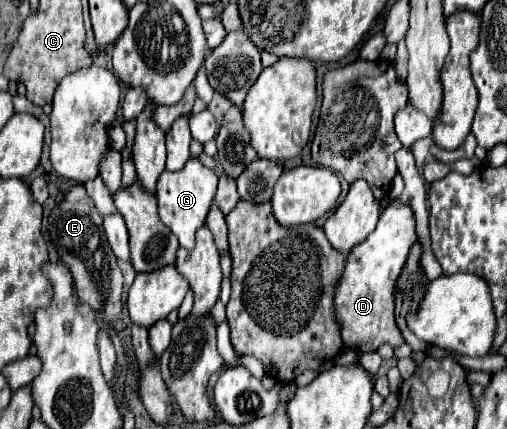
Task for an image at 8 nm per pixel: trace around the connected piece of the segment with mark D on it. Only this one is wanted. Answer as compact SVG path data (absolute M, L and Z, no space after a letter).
M395 201L381 213L375 231L363 243L359 243L355 251L349 251L343 273L335 287L335 317L341 323L341 335L349 349L355 349L359 353L371 353L371 351L377 351L381 343L391 343L399 347L405 341L401 337L401 331L397 331L397 325L395 325L395 315L393 315L395 297L393 295L395 295L397 275L401 273L407 261L407 253L415 241L417 241L417 231L415 231L415 215L411 207L407 203Z

